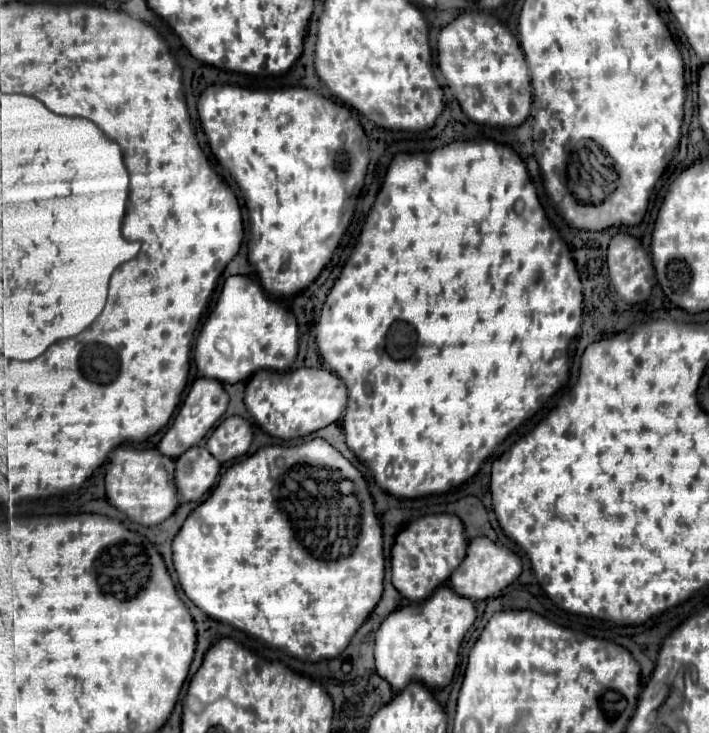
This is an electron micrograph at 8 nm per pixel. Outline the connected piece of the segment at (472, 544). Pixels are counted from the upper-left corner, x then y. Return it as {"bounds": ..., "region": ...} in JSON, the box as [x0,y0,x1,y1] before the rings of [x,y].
{"bounds":[449,535,521,601],"region":[[[479,535],[479,537],[469,541],[467,555],[465,555],[463,563],[457,567],[457,571],[453,571],[453,575],[449,577],[449,585],[459,595],[465,595],[465,597],[475,601],[475,599],[485,599],[485,597],[491,597],[491,595],[499,595],[507,585],[511,585],[519,577],[519,573],[521,573],[519,555],[515,555],[511,549],[491,541],[489,537]]]}

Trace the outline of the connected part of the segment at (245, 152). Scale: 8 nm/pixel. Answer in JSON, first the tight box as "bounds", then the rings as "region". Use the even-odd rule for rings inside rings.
{"bounds":[197,85,369,297],"region":[[[209,85],[201,93],[197,109],[211,151],[219,163],[231,171],[243,191],[253,237],[249,239],[249,261],[261,285],[273,297],[299,293],[327,265],[353,217],[353,203],[347,201],[349,187],[363,187],[369,165],[369,141],[363,127],[345,105],[321,97],[307,87],[253,91],[239,85]],[[341,149],[349,151],[351,157],[345,171],[335,167],[335,155]]]}

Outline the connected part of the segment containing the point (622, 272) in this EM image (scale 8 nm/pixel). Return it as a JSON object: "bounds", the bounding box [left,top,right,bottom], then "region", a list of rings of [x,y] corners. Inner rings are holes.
{"bounds":[607,233,655,303],"region":[[[629,233],[613,235],[607,247],[607,267],[611,283],[623,301],[639,303],[649,297],[655,285],[655,271],[637,237]]]}

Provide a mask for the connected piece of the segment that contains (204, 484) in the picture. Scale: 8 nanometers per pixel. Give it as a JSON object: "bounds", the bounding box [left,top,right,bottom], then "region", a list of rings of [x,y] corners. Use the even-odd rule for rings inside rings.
{"bounds":[175,445,219,503],"region":[[[193,445],[181,457],[177,457],[175,479],[181,503],[201,499],[201,495],[213,487],[219,467],[219,461],[205,445]]]}

